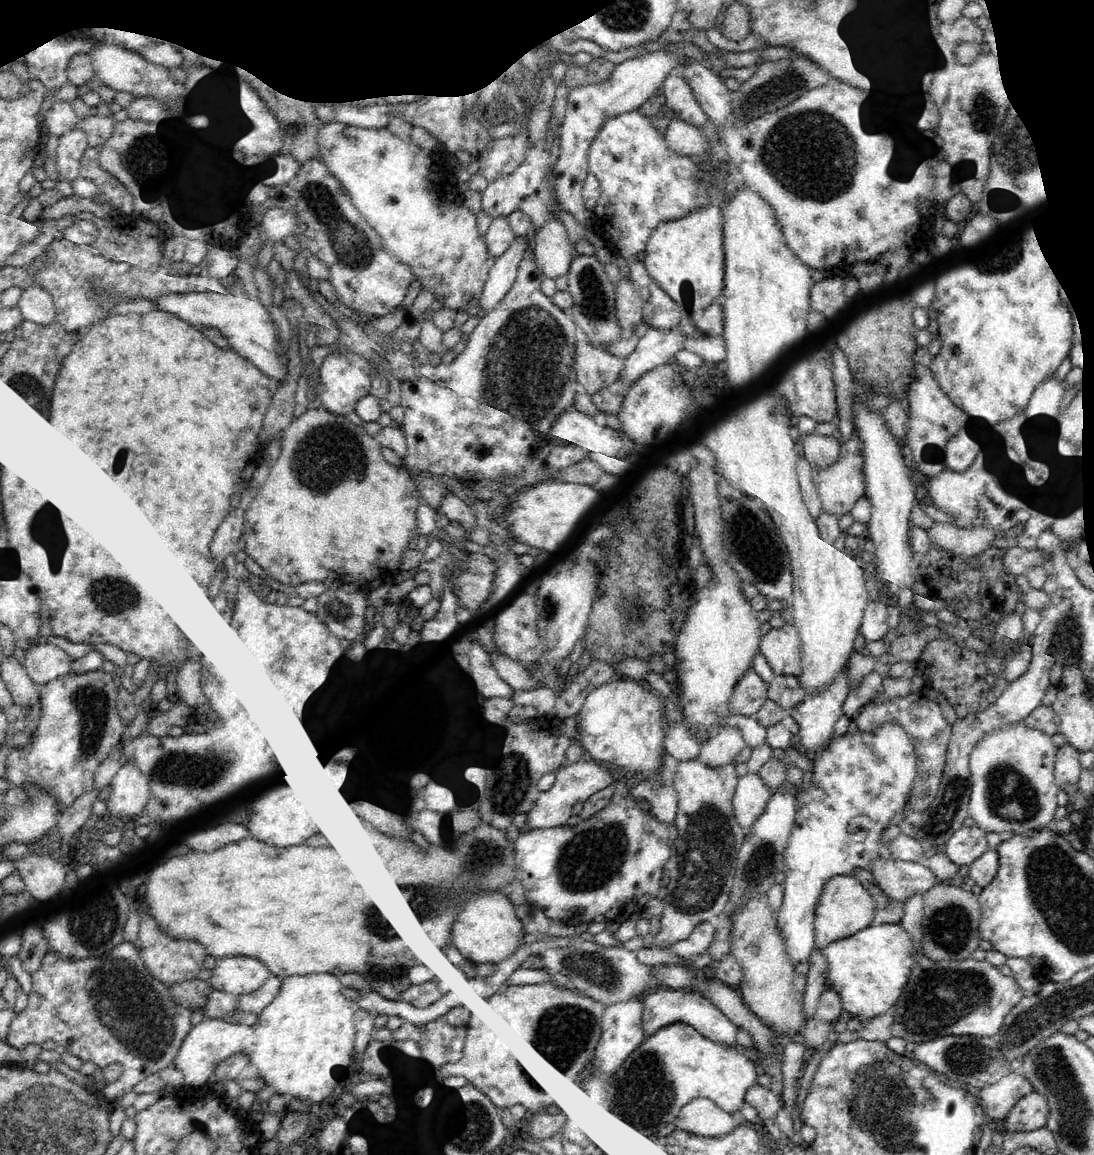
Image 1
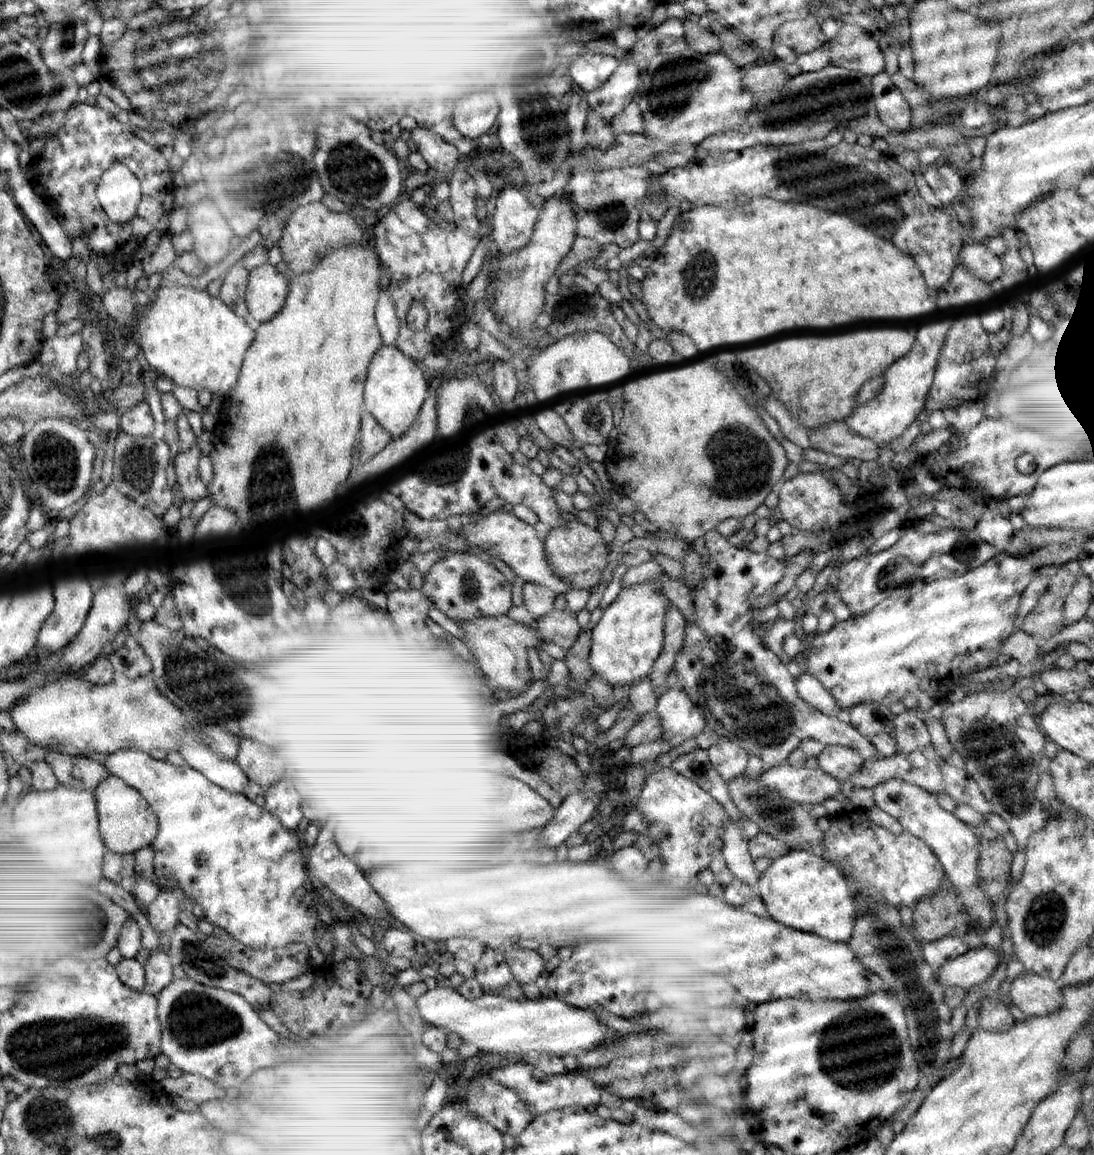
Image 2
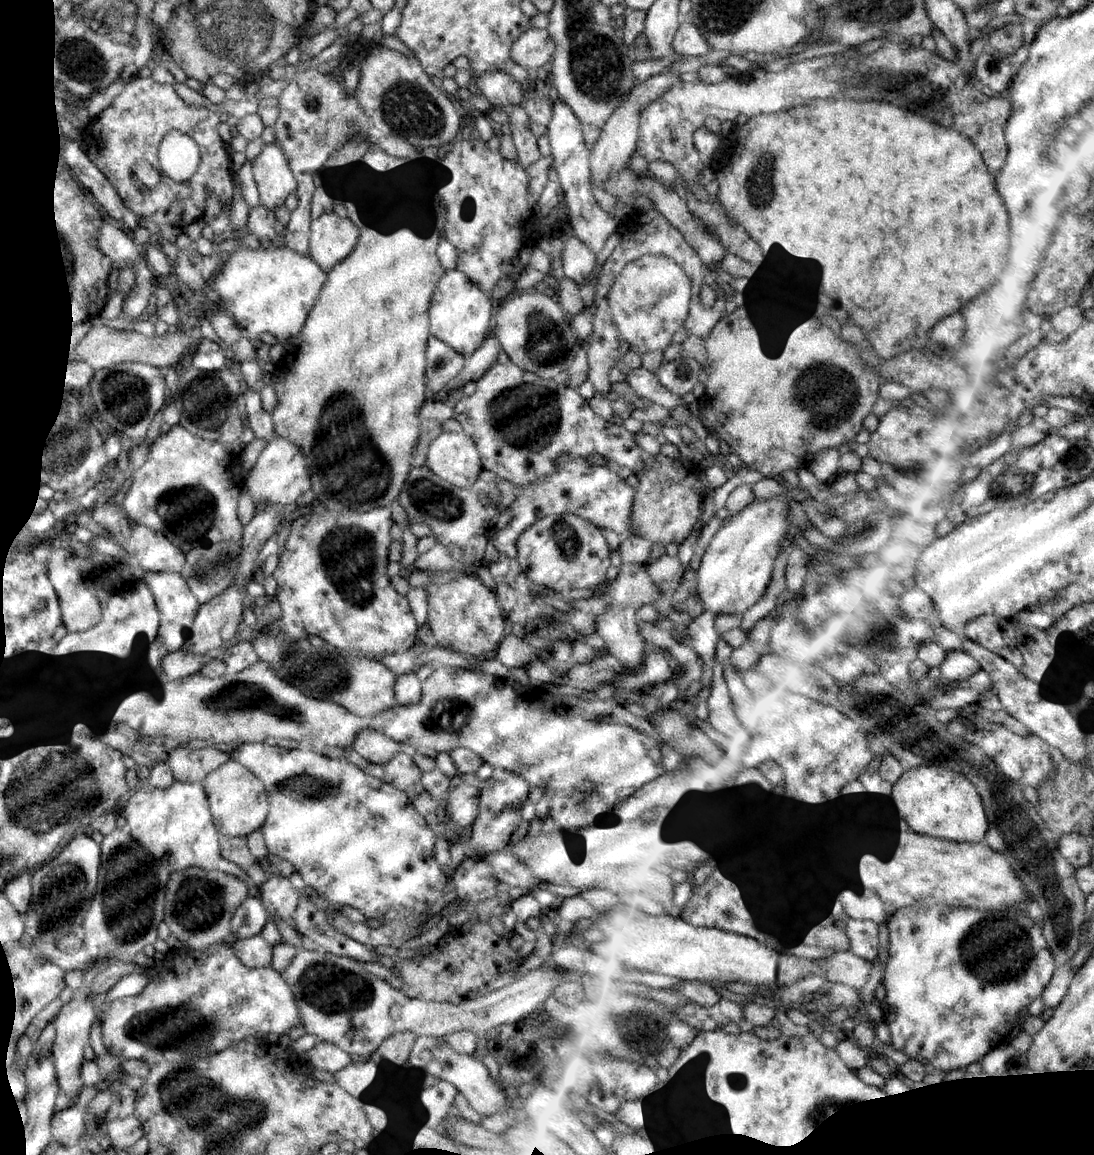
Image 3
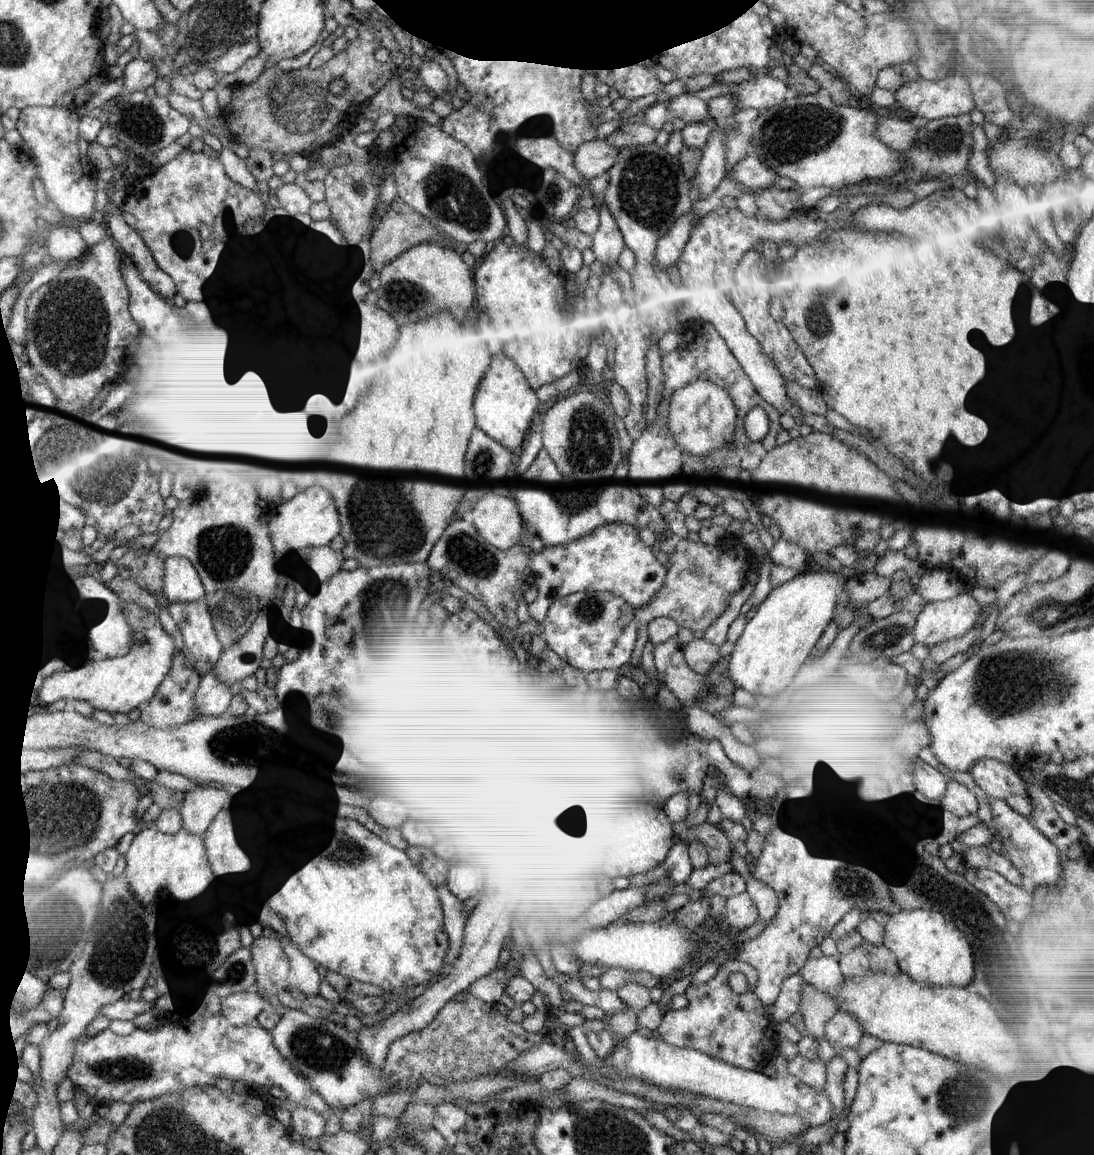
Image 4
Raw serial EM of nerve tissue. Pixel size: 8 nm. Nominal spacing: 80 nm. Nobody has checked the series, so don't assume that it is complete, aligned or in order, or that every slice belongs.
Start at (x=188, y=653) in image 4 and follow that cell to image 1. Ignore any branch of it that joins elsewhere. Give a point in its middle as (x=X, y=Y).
(x=662, y=1007)

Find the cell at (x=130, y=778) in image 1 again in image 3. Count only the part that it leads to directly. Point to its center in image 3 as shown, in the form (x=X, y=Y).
(x=571, y=157)

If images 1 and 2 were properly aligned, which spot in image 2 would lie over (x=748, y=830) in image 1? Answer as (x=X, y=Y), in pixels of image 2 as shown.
(x=229, y=744)

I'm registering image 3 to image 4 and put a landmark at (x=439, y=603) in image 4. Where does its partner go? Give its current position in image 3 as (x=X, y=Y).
(x=408, y=546)

